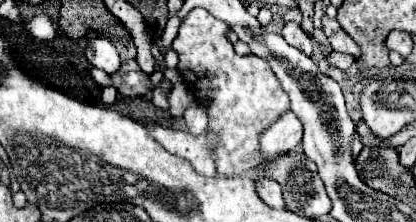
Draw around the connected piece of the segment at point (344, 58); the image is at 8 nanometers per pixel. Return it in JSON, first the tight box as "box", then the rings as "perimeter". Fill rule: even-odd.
{"box":[325,52,355,70],"perimeter":[[[329,52],[329,54],[325,56],[325,62],[327,62],[329,66],[335,66],[335,68],[341,68],[341,70],[347,70],[347,68],[355,62],[355,58],[349,56],[349,54],[341,54],[341,52]]]}

